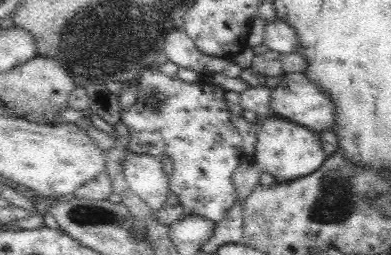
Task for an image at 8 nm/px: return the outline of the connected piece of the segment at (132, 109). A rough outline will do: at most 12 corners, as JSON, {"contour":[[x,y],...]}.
{"contour":[[155,59],[121,108],[129,152],[167,154],[185,215],[216,224],[247,160],[226,91]]}

